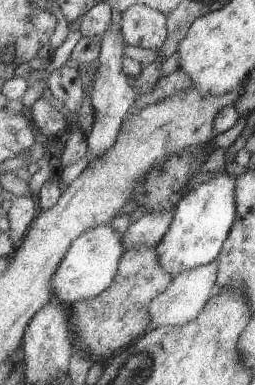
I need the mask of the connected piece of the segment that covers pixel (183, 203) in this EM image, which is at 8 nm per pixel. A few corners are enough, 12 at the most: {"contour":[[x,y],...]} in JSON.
{"contour":[[237,179],[196,185],[157,246],[176,277],[219,259],[239,219]]}

